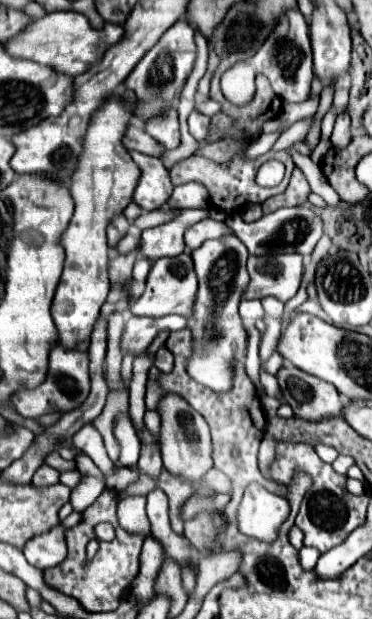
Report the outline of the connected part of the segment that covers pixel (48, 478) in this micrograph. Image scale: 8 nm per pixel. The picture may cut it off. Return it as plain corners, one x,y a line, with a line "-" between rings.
47,464
39,466
35,476
33,476
33,486
35,488
45,488
45,486
51,486
51,484
57,484
59,482
59,472
49,468

